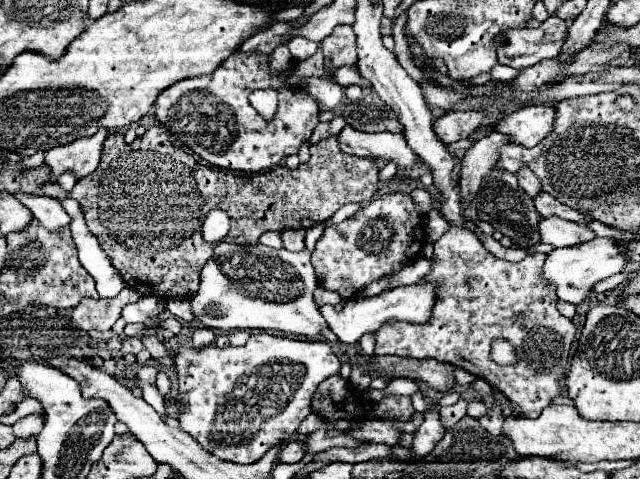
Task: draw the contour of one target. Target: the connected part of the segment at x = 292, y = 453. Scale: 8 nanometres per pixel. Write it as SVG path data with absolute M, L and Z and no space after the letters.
M294 440L294 442L288 442L282 450L282 454L279 454L278 460L282 463L295 463L299 462L306 454L306 444L302 440Z

